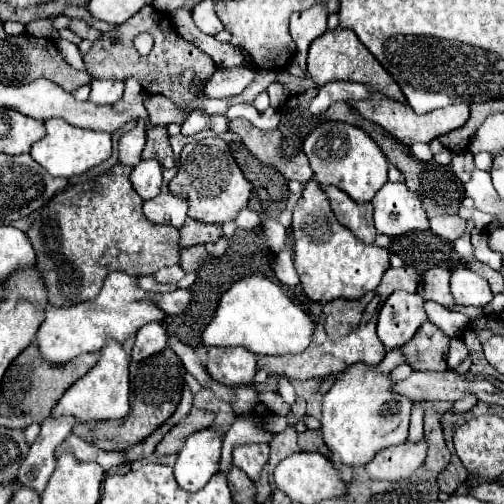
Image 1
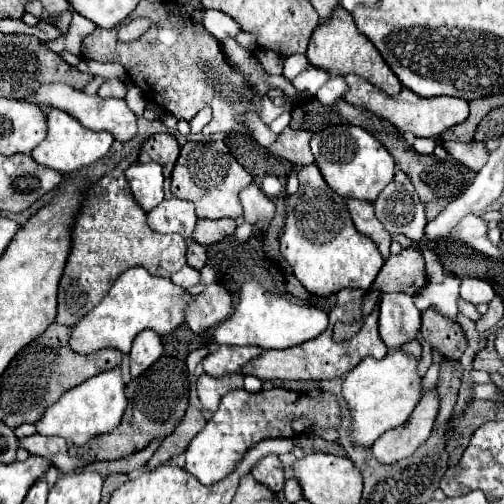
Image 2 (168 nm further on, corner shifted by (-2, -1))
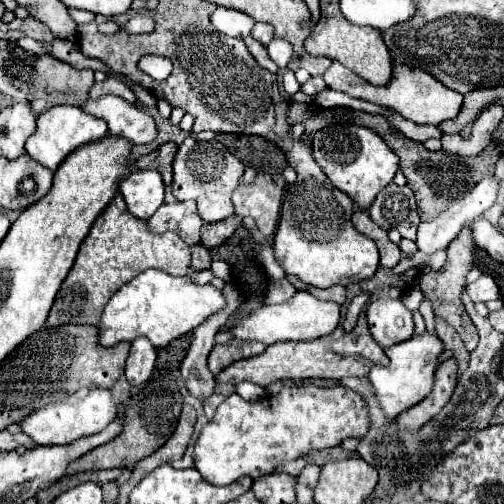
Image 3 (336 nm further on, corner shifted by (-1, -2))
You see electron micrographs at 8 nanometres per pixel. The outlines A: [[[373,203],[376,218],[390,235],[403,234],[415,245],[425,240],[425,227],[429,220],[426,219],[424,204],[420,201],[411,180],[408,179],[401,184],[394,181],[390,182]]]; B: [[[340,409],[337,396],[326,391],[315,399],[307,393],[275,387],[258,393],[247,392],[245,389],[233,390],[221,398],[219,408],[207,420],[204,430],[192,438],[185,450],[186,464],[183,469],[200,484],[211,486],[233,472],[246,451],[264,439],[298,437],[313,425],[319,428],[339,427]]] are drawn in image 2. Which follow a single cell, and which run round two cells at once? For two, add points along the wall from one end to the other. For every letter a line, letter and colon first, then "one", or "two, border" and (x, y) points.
A: one
B: one

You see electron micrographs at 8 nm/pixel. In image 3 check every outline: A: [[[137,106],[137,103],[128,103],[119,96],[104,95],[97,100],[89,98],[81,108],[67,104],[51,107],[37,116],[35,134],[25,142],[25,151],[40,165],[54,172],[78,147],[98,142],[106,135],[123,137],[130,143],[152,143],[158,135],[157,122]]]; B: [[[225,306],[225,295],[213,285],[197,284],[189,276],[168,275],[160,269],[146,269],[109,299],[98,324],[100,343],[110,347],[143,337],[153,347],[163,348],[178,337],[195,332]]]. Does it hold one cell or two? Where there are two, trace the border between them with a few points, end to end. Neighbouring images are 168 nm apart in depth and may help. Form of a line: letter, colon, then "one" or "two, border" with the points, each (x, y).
A: two, border (80, 108), (99, 116), (106, 123), (108, 134)
B: one

